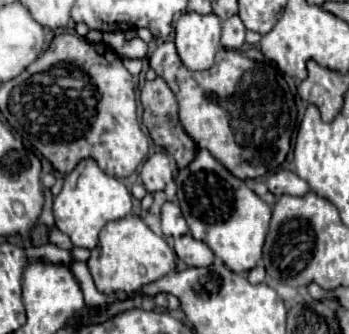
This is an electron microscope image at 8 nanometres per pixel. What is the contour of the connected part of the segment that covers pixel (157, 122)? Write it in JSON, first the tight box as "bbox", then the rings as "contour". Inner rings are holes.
{"bbox":[142,78,198,168],"contour":[[[156,78],[152,82],[146,82],[144,88],[142,88],[142,106],[144,106],[144,116],[142,116],[142,122],[146,124],[148,132],[150,132],[150,138],[154,140],[154,144],[166,148],[166,152],[170,156],[174,156],[178,168],[186,168],[196,152],[198,152],[198,146],[196,142],[186,134],[186,130],[182,128],[180,124],[180,118],[178,118],[178,104],[176,104],[176,96],[174,92],[168,88],[168,84],[162,80],[162,78]]]}

